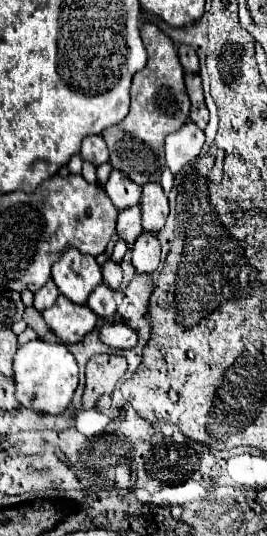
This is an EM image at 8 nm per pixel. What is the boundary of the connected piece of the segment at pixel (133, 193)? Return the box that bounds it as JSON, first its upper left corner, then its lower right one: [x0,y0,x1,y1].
[105,169,141,211]

